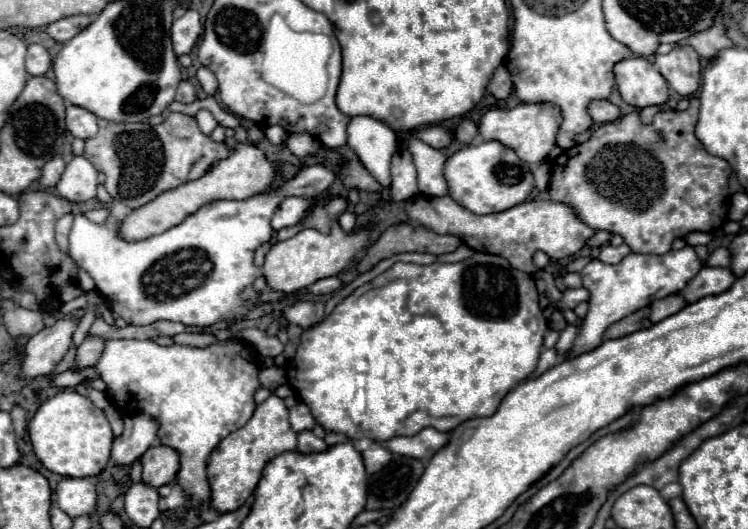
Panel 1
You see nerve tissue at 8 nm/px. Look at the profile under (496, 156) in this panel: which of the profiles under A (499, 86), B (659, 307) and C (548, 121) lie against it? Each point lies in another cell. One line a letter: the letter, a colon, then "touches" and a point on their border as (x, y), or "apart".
A: apart
B: apart
C: touches (508, 148)

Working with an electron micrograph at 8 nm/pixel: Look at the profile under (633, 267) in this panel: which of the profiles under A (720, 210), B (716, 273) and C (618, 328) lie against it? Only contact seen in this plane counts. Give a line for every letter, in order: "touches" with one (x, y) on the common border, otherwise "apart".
A: touches (649, 253)
B: touches (692, 278)
C: touches (621, 318)

